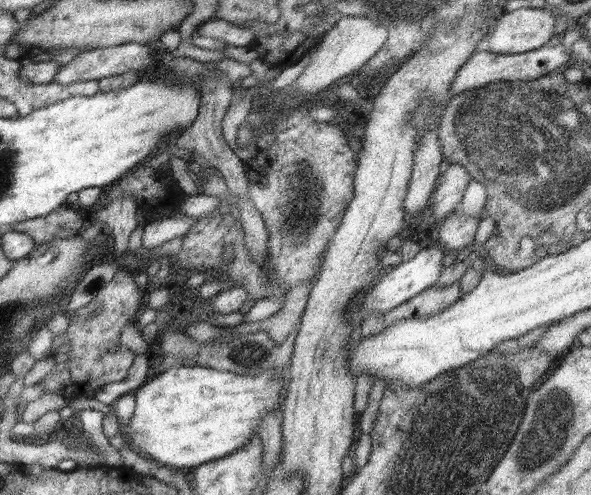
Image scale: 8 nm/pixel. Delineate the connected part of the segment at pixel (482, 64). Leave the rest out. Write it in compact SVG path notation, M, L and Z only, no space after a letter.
M562 34L554 35L551 40L547 40L543 46L535 48L529 52L521 54L493 54L489 52L475 52L467 58L467 63L463 64L451 83L449 95L457 96L467 90L481 89L483 86L500 81L521 81L535 80L539 76L544 76L551 70L562 69L562 66L569 61L569 54L561 46Z

